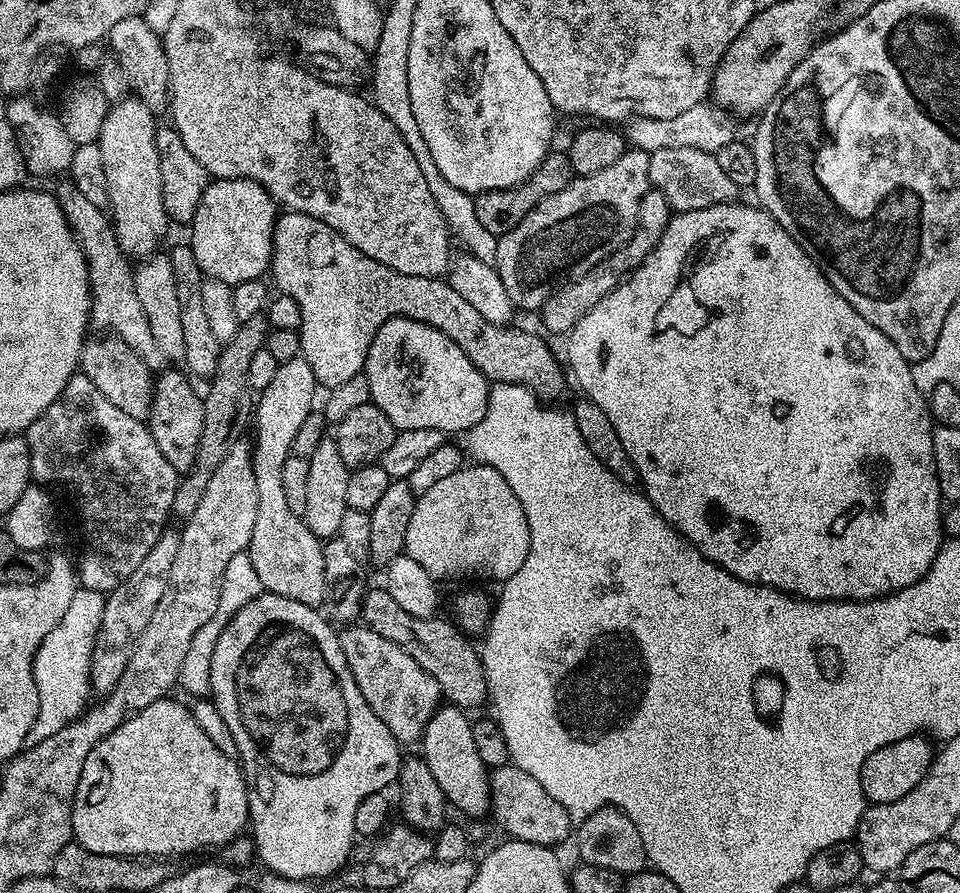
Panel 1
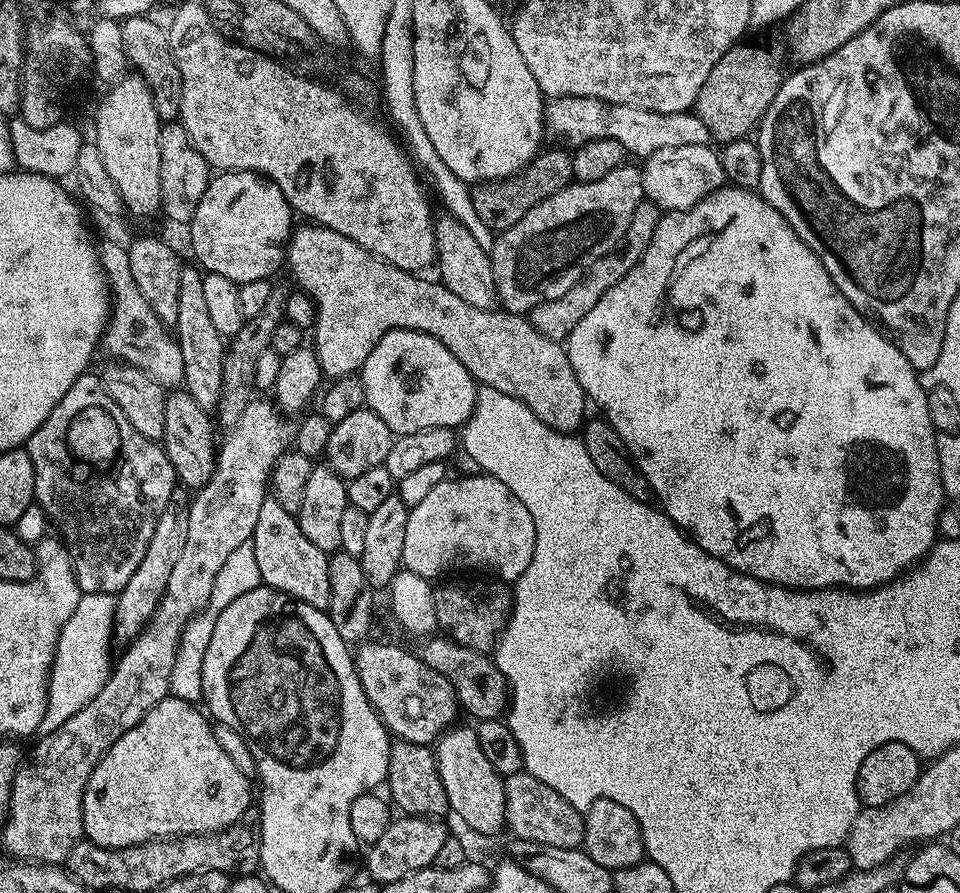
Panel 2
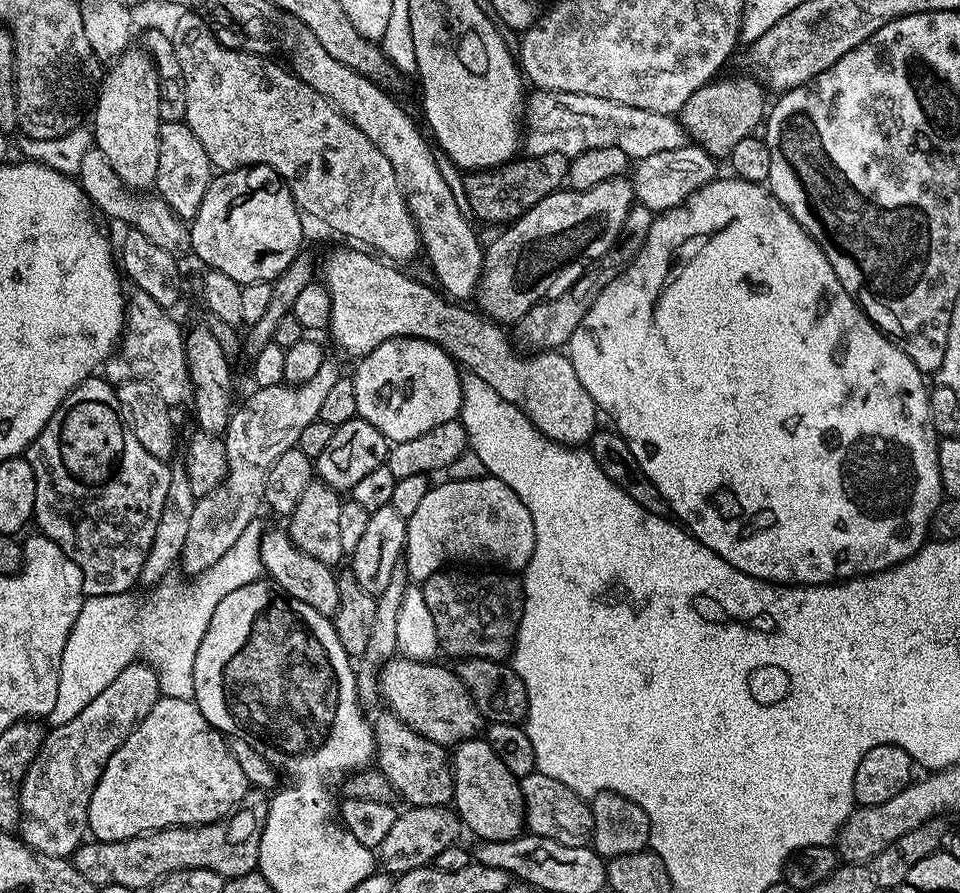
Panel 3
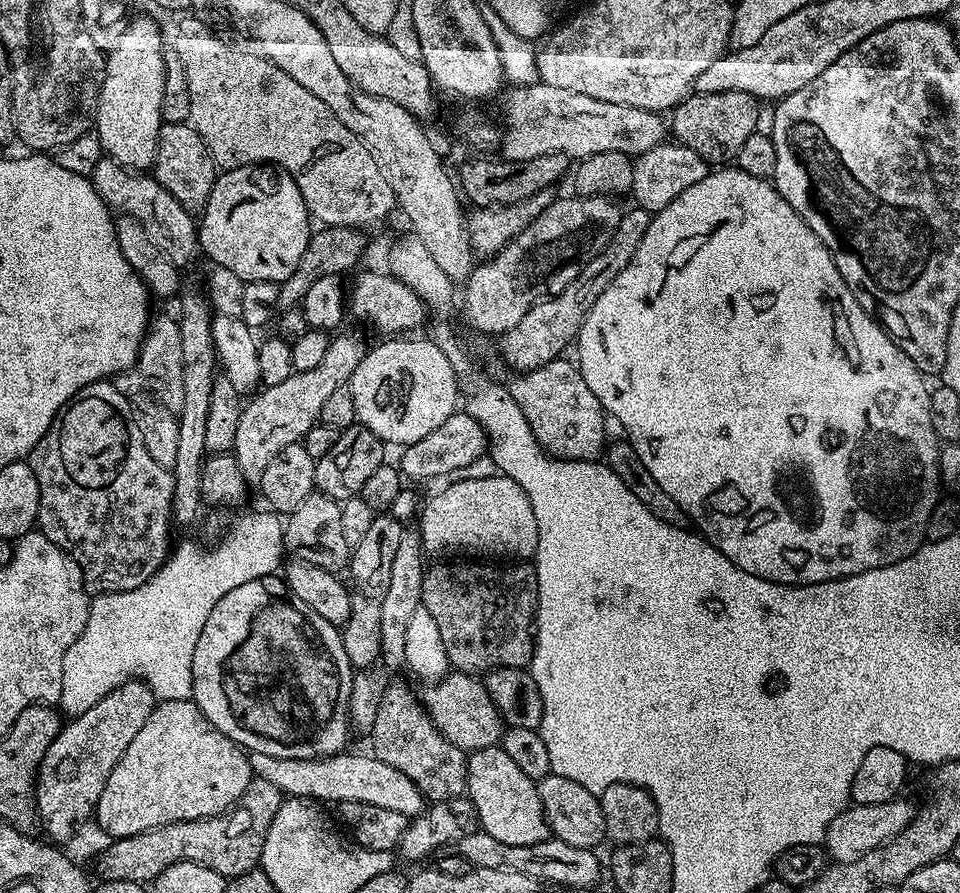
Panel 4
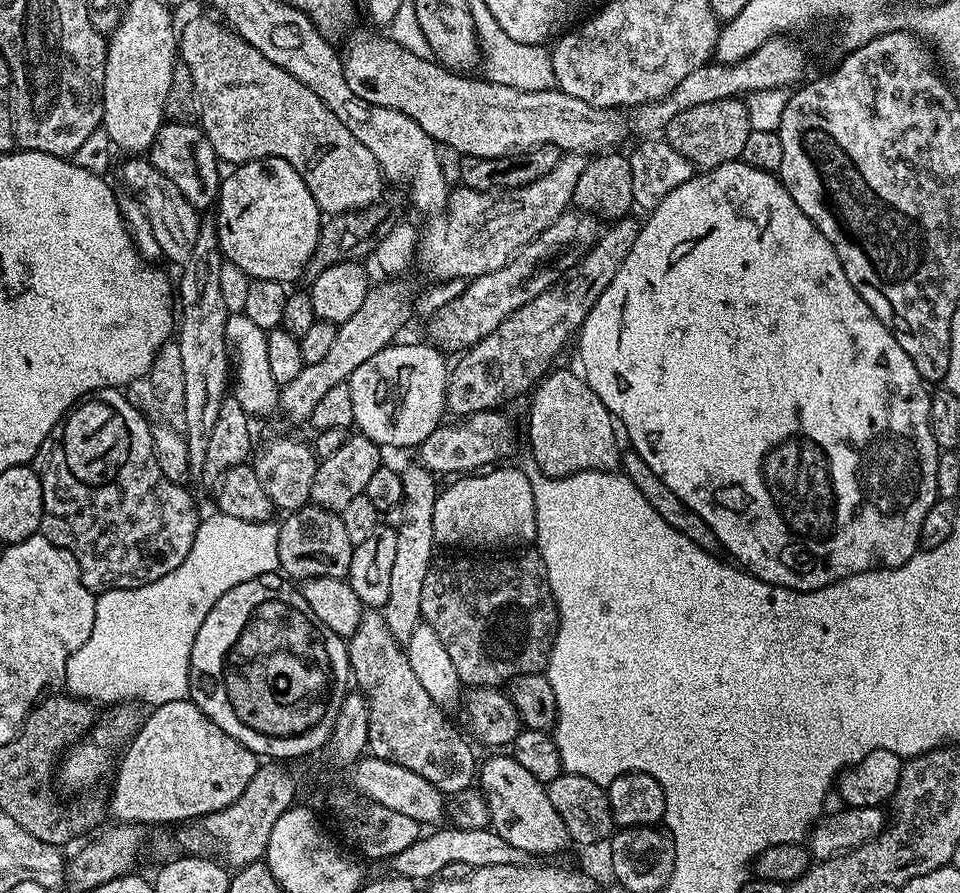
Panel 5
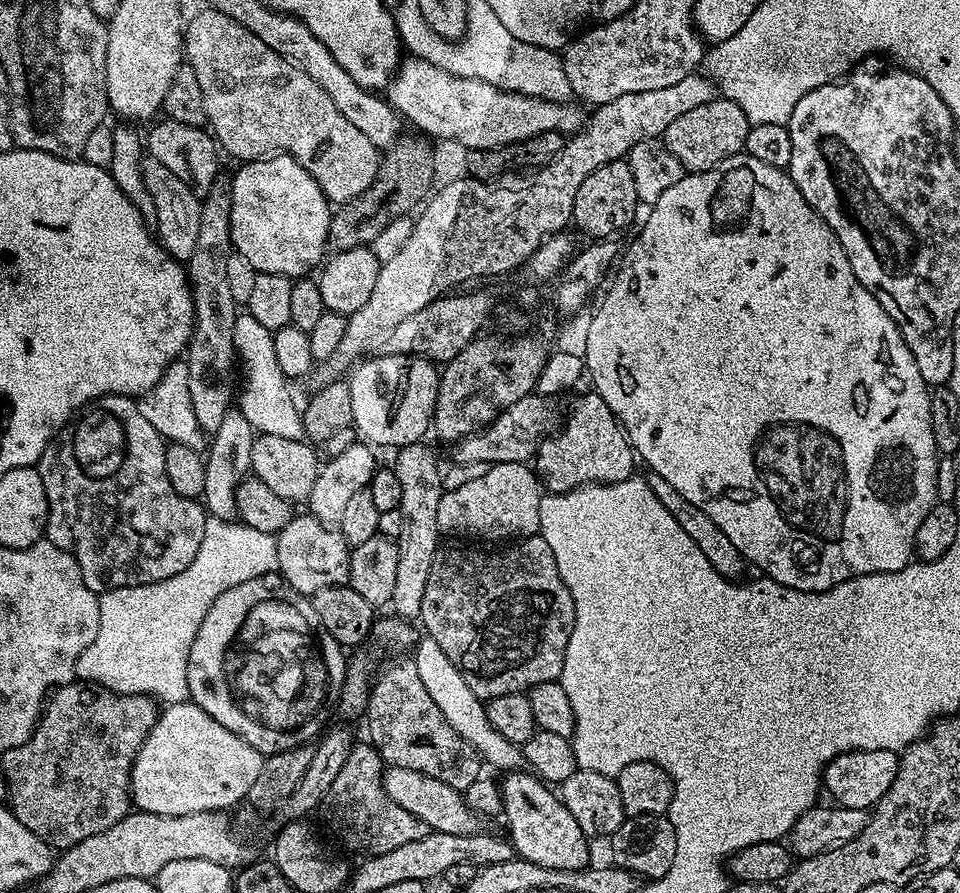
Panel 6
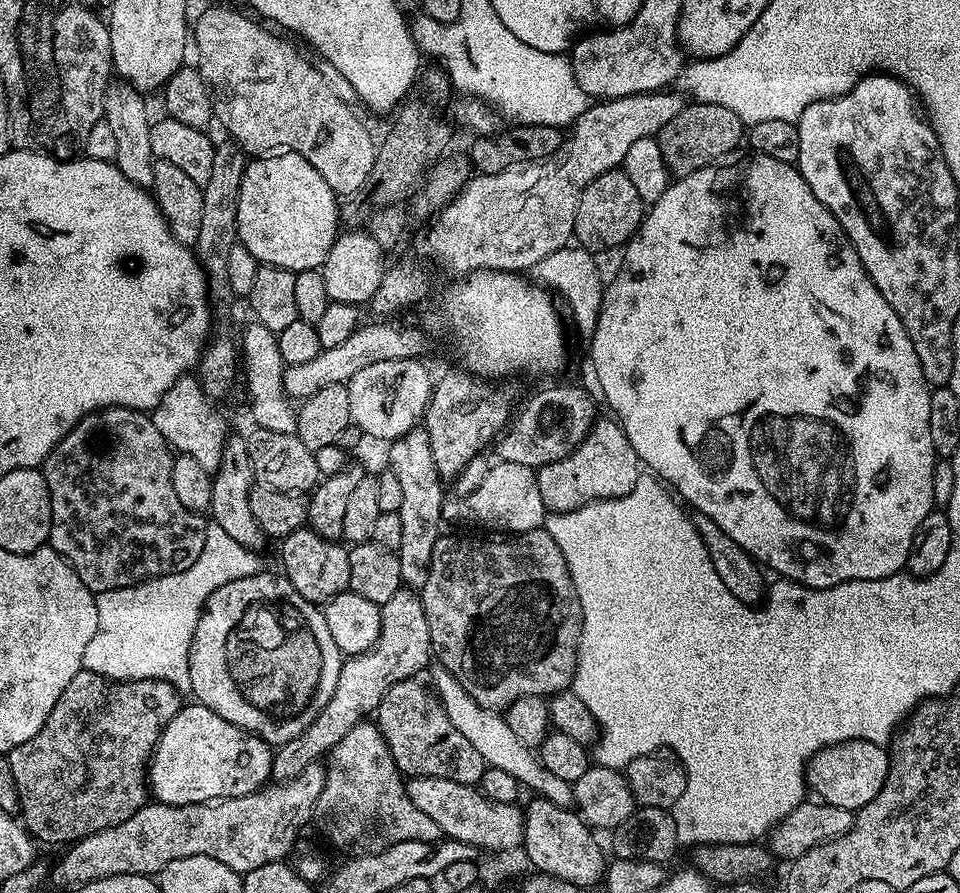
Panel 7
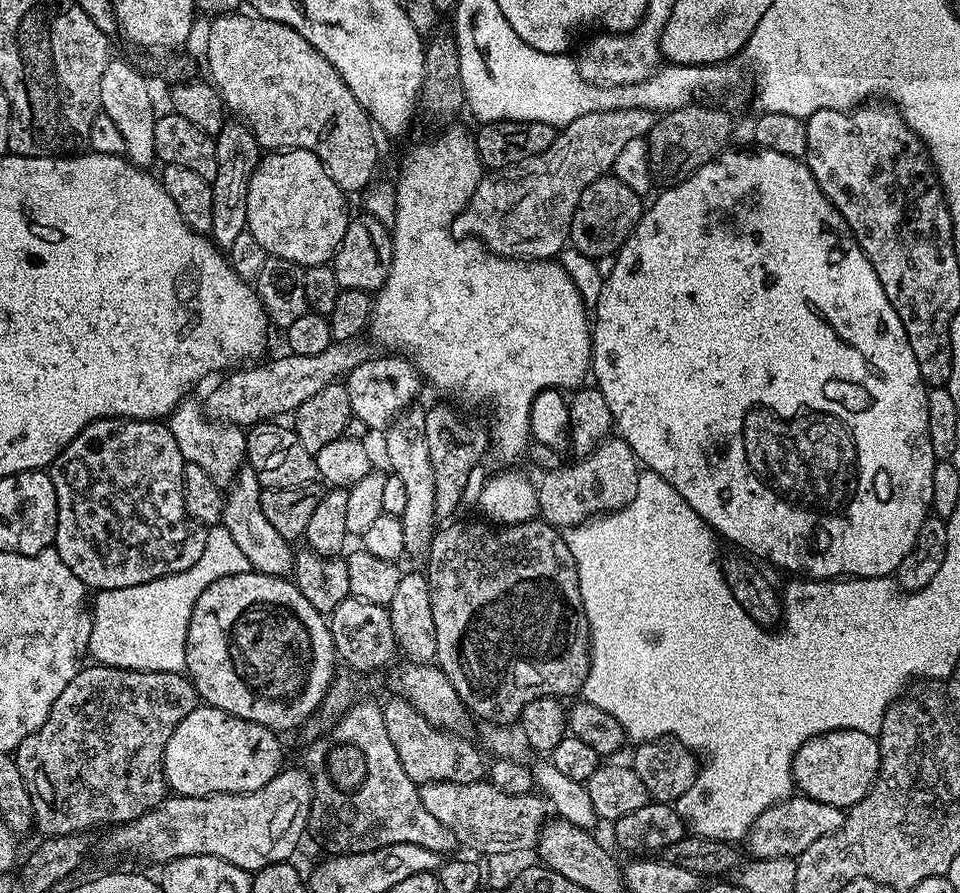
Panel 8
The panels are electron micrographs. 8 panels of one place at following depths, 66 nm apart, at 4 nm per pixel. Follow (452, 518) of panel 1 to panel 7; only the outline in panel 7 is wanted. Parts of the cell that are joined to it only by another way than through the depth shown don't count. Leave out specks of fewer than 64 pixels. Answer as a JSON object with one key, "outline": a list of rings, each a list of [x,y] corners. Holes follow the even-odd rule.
{"outline":[[[500,460],[476,484],[476,489],[464,500],[468,516],[476,524],[496,528],[500,534],[515,534],[541,527],[546,520],[542,493],[538,490],[536,469],[518,466],[518,462]]]}

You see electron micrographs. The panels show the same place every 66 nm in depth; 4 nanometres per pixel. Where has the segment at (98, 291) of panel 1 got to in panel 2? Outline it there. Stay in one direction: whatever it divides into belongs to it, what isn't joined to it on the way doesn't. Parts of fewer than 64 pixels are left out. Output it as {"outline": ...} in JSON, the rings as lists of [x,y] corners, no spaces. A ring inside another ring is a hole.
{"outline":[[[112,240],[99,242],[98,261],[110,293],[110,323],[106,328],[106,340],[116,348],[132,348],[131,363],[153,376],[160,385],[179,385],[184,379],[182,350],[156,317],[154,310],[150,310],[146,298],[142,298],[142,290],[138,290],[138,282],[134,282],[134,274],[130,274],[127,247],[123,243],[115,244]]]}

